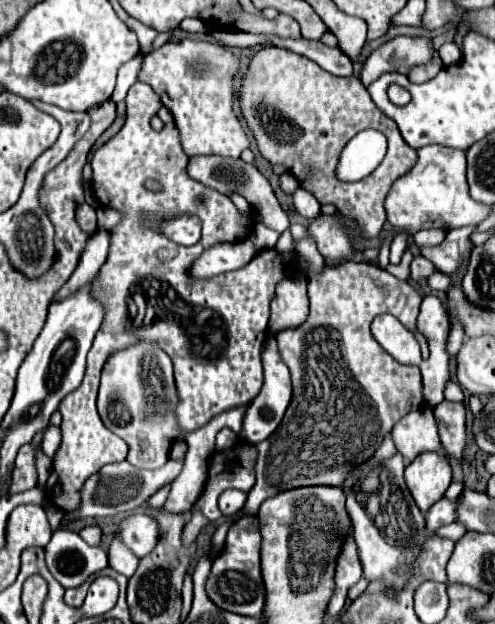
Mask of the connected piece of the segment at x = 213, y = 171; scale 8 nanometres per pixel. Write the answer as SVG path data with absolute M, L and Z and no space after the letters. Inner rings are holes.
M208 155L208 157L190 157L188 163L188 175L196 181L200 181L202 185L224 193L224 195L232 195L232 193L240 193L252 207L258 209L258 213L262 213L262 223L278 233L286 231L290 221L288 221L288 213L280 207L278 199L274 197L274 191L268 183L268 179L250 163L244 163L242 159L230 159L230 157L218 157L218 155Z

